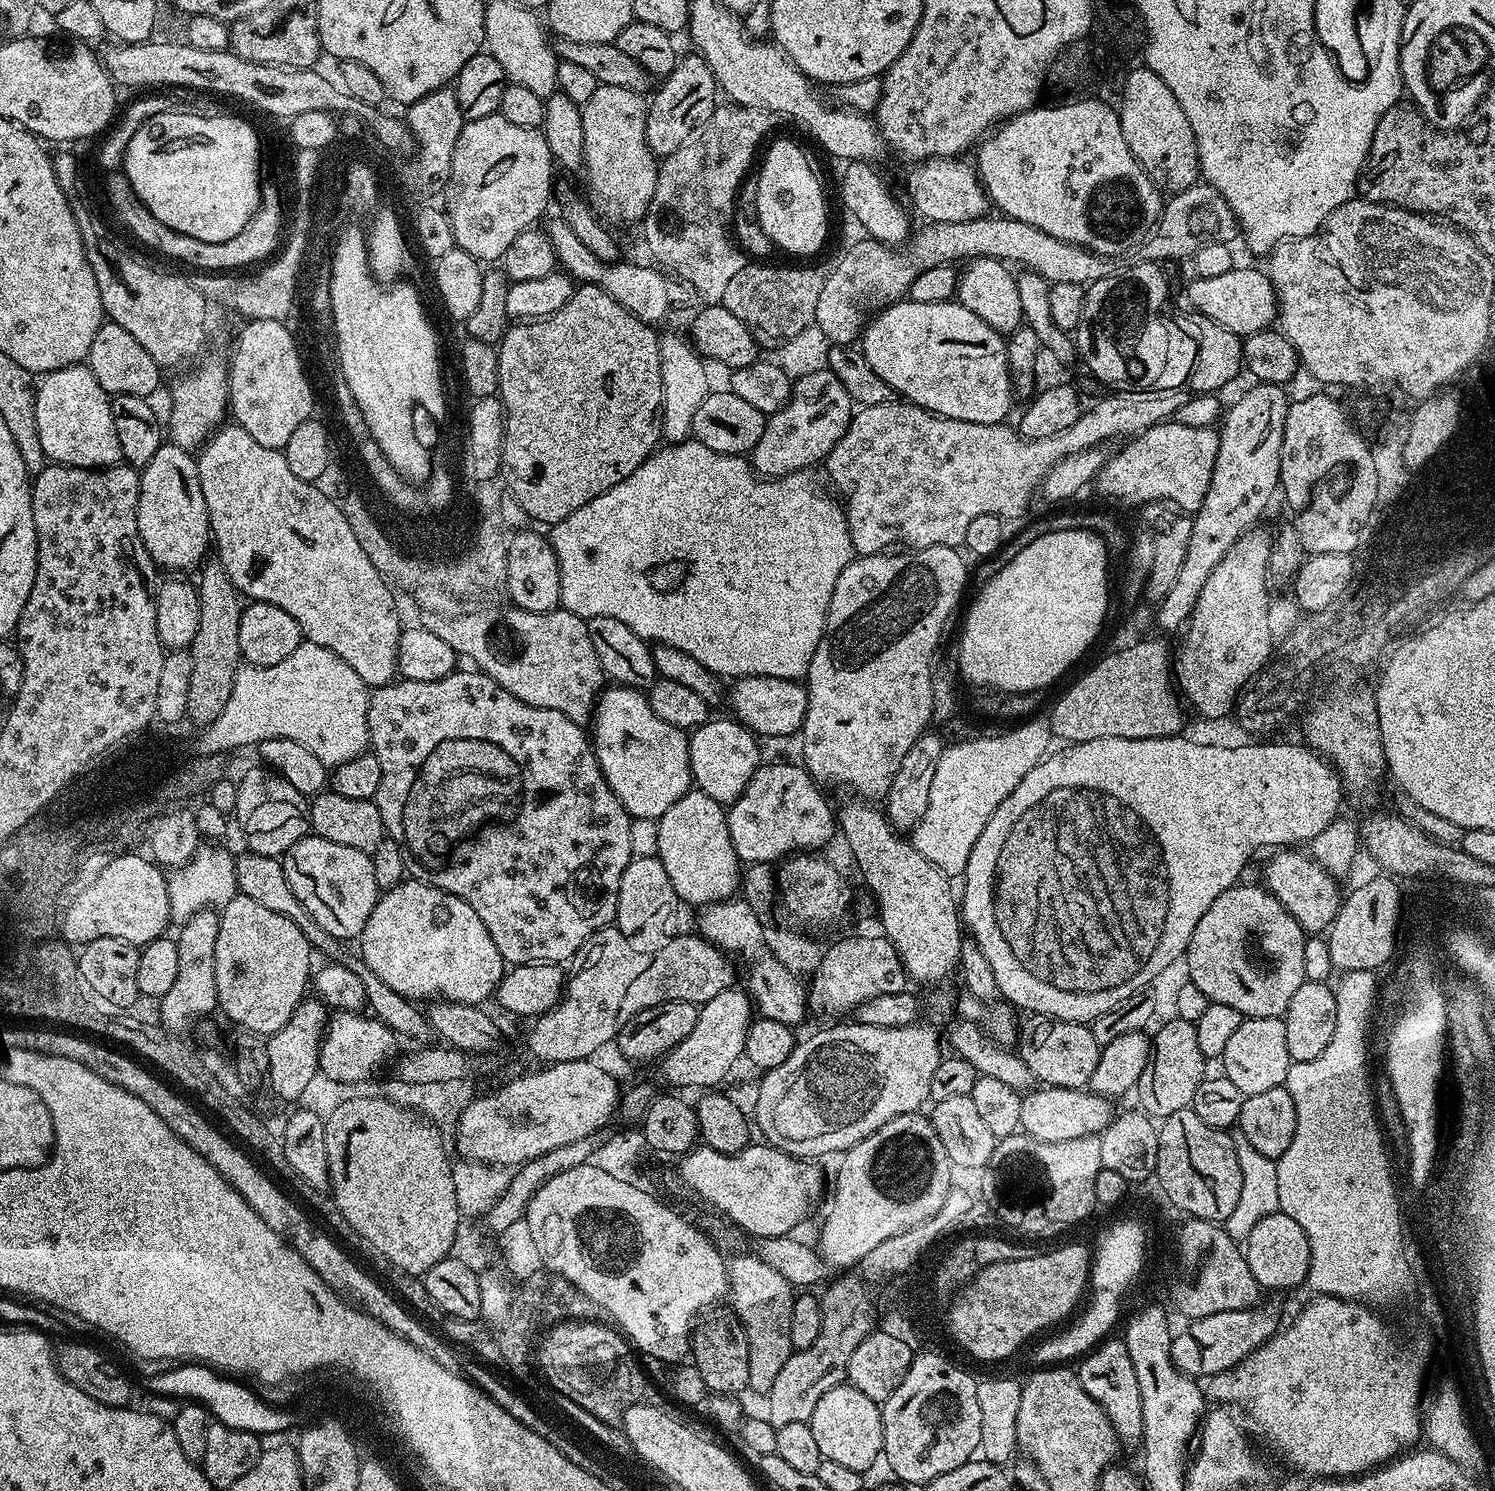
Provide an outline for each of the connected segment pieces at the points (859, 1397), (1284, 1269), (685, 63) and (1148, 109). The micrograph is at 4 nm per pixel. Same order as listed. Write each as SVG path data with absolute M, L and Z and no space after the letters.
M847 1382L826 1390L826 1394L818 1398L818 1406L814 1406L810 1421L821 1457L838 1462L850 1470L867 1473L868 1467L876 1459L881 1459L884 1450L881 1411L881 1405L866 1398L862 1390L853 1388Z
M1285 1212L1266 1214L1254 1230L1250 1230L1248 1239L1243 1241L1242 1251L1246 1258L1246 1266L1250 1266L1250 1274L1260 1283L1261 1289L1296 1288L1305 1283L1310 1270L1310 1242L1306 1238L1306 1230L1290 1218Z
M699 54L691 55L681 55L672 73L659 81L660 89L658 84L655 91L651 93L652 100L650 96L646 118L646 138L650 150L658 158L674 154L674 150L681 148L718 107L718 99L716 100L718 85L710 66Z
M1146 66L1139 67L1129 70L1124 88L1122 84L1122 91L1118 96L1122 138L1126 138L1130 154L1134 154L1142 170L1146 170L1157 188L1165 193L1175 194L1201 179L1200 155L1194 130L1190 126L1190 118L1186 118L1182 106L1178 106L1178 98L1174 98L1170 86L1166 86L1166 82L1162 82L1162 78L1154 74L1154 70Z

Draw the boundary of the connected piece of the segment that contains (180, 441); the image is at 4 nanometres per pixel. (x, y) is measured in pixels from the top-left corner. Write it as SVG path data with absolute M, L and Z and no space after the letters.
M208 360L205 364L197 363L189 376L184 376L172 388L172 413L166 416L166 432L170 435L171 443L177 444L180 448L196 450L207 441L208 437L225 423L229 415L228 407L228 370L225 361Z

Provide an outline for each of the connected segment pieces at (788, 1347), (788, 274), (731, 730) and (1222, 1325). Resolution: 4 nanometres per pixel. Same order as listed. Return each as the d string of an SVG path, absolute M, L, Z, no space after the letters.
M742 1254L734 1258L727 1259L728 1276L728 1302L731 1302L731 1311L740 1320L741 1326L746 1330L747 1338L747 1358L749 1359L750 1375L748 1377L748 1387L750 1392L766 1396L774 1384L774 1379L778 1378L778 1373L792 1356L794 1351L790 1342L791 1315L793 1313L793 1302L796 1294L787 1279L780 1271L774 1270L758 1254Z
M748 262L734 274L722 303L747 326L761 349L782 346L814 324L825 275L823 267L771 268L768 262Z
M710 718L702 726L691 729L688 737L689 766L695 787L710 794L714 802L731 806L744 793L750 778L754 778L757 768L761 767L760 748L757 737L749 732L739 720L716 720Z
M1253 1306L1240 1312L1210 1314L1201 1320L1185 1323L1185 1328L1172 1338L1172 1361L1186 1376L1211 1378L1220 1372L1233 1371L1248 1355L1259 1353L1260 1347L1276 1335L1282 1319L1272 1308Z

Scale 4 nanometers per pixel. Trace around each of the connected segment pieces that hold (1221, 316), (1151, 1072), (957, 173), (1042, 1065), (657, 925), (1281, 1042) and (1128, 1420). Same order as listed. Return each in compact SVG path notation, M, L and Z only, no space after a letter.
M1234 266L1226 274L1214 274L1214 278L1196 278L1188 288L1188 300L1195 311L1201 312L1206 318L1226 326L1241 338L1263 332L1268 324L1277 319L1278 301L1272 279L1267 271L1256 268L1240 268Z
M1171 1018L1152 1036L1152 1053L1142 1078L1136 1084L1135 1095L1140 1095L1139 1107L1153 1118L1163 1118L1189 1107L1194 1090L1206 1079L1206 1061L1202 1050L1198 1050L1196 1025L1191 1020Z
M936 156L932 160L921 160L908 176L908 196L925 221L970 222L981 219L989 211L990 201L980 174L967 159L951 156Z
M1033 1015L1018 1028L1018 1054L1022 1062L1030 1070L1033 1081L1050 1088L1084 1088L1090 1082L1090 1074L1094 1074L1094 1066L1098 1066L1100 1049L1091 1027L1087 1024L1075 1024L1065 1020L1053 1020L1050 1016Z
M639 856L627 864L619 883L615 925L635 948L656 952L679 935L681 901L659 857Z
M1278 1016L1241 1019L1238 1030L1226 1045L1222 1063L1223 1075L1227 1076L1230 1082L1234 1082L1234 1086L1238 1086L1238 1090L1242 1090L1245 1097L1281 1087L1293 1064L1290 1050L1286 1050L1286 1026L1283 1019Z
M1108 1338L1096 1345L1079 1361L1078 1375L1086 1394L1102 1406L1106 1418L1114 1426L1121 1441L1139 1441L1144 1434L1142 1426L1142 1394L1138 1394L1138 1377L1134 1374L1134 1362L1130 1362L1130 1350L1126 1350L1123 1339Z

